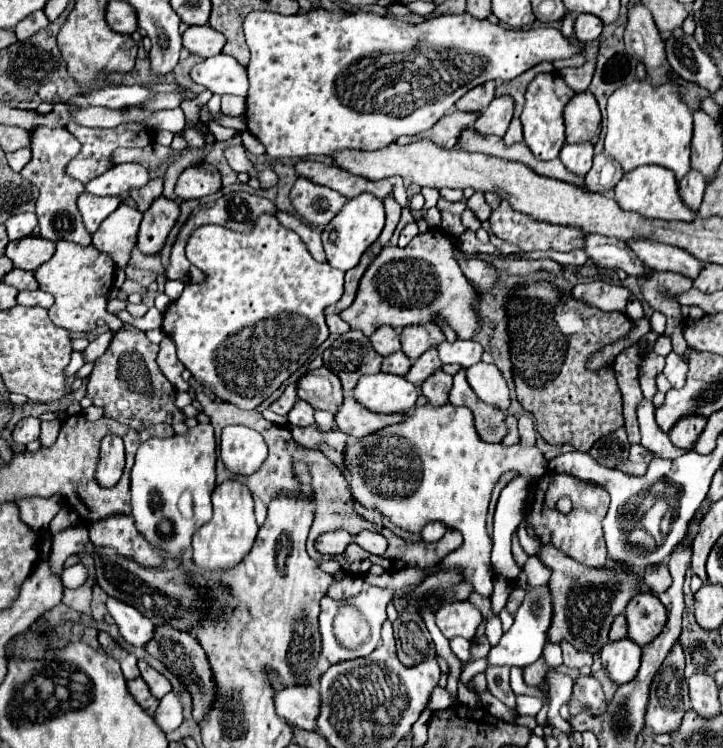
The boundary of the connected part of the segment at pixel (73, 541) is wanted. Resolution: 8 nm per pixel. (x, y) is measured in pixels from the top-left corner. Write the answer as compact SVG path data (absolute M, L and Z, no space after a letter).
M78 523L76 527L68 527L56 535L52 535L52 549L50 549L50 571L60 575L62 565L70 555L82 551L84 541L88 541L88 527Z

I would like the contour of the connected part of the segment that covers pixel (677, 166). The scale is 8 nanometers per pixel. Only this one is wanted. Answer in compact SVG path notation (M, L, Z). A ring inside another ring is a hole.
M628 83L608 97L606 155L616 159L628 173L640 165L662 165L682 179L690 171L692 111L672 83Z

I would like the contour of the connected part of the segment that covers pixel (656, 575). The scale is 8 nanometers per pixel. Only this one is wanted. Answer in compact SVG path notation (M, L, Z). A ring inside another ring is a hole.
M658 565L656 571L648 571L644 575L644 581L646 581L646 585L654 587L656 591L666 591L670 587L670 583L672 583L670 573L668 573L668 569L664 565Z

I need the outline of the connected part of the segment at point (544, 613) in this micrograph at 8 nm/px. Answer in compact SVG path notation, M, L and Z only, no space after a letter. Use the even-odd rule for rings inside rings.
M520 573L516 577L516 585L526 589L526 595L522 599L520 609L514 615L514 625L510 631L506 631L496 647L490 649L488 653L488 665L508 665L508 667L526 667L532 665L534 661L540 659L544 643L546 643L546 631L550 629L552 623L552 597L550 589L546 587L532 587L526 581L526 573Z

